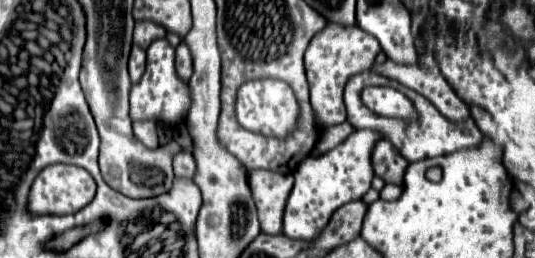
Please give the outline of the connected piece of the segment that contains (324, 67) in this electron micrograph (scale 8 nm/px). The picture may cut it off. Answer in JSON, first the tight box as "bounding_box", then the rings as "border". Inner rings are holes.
{"bounding_box":[305,22,379,128],"border":[[[329,22],[321,32],[313,36],[305,52],[305,72],[311,88],[311,106],[317,114],[317,124],[321,128],[341,124],[347,120],[347,110],[343,104],[343,86],[349,80],[349,76],[369,70],[379,52],[379,42],[359,26],[341,26]]]}

